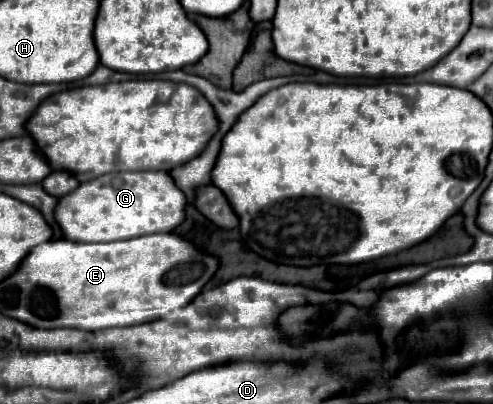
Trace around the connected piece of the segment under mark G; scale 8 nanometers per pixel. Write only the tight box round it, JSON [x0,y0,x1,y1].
[56,172,186,242]

